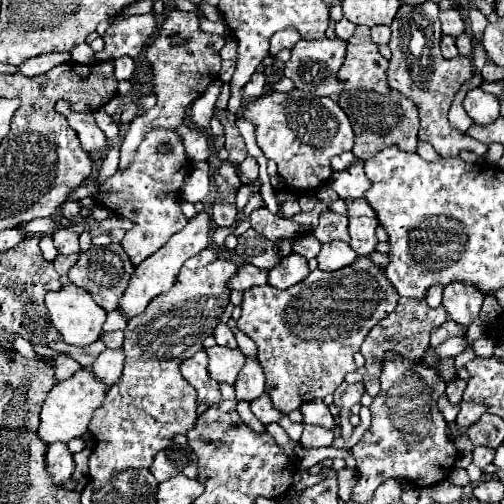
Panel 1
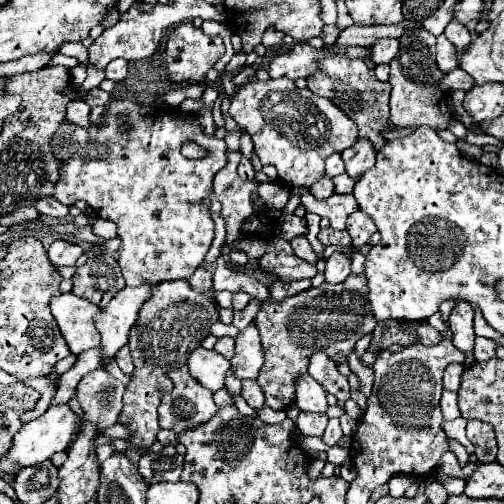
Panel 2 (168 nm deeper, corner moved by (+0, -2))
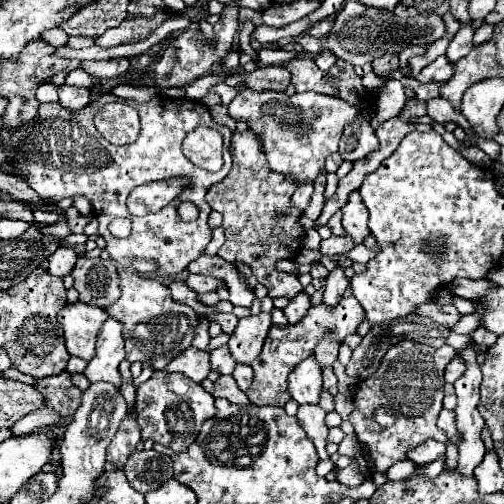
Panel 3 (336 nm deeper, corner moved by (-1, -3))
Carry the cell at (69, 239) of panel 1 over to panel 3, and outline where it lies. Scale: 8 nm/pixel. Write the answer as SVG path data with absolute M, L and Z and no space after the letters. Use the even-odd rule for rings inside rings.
M59 247L51 257L49 257L49 273L57 275L57 277L65 277L71 273L71 269L75 267L77 261L77 253L69 247Z

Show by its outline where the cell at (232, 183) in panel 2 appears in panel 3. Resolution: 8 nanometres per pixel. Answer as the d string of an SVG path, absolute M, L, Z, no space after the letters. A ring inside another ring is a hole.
M235 131L233 133L231 153L233 153L233 167L231 167L229 175L207 191L207 201L209 201L211 209L215 209L215 211L219 211L223 215L223 229L225 229L225 235L227 235L225 245L219 249L219 255L225 261L243 261L243 263L247 263L251 267L253 275L259 279L259 283L263 283L269 289L269 297L287 297L287 299L291 299L299 291L303 291L303 285L299 283L299 279L295 275L277 271L275 261L293 259L299 253L303 237L305 237L305 231L297 223L299 217L301 217L301 211L291 207L291 195L297 189L297 185L293 185L293 181L289 181L289 177L281 177L279 173L273 173L265 165L265 155L261 153L261 141L251 131L245 131L245 133Z

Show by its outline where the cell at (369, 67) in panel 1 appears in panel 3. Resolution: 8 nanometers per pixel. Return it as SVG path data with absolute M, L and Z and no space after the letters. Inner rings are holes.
M303 57L303 59L293 59L293 61L285 63L285 67L291 71L291 83L295 85L295 89L299 93L303 93L303 91L315 91L315 93L323 93L323 95L335 95L335 97L347 101L349 105L355 105L359 119L371 119L371 109L375 107L375 97L373 97L373 93L367 87L363 87L361 77L353 71L351 63L337 59L335 65L329 71L321 71L315 65L313 59Z

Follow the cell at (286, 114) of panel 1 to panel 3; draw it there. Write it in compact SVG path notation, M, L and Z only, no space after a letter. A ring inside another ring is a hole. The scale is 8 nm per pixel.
M245 89L241 91L231 103L229 103L229 115L235 121L245 121L249 129L259 135L265 157L269 167L275 173L289 175L297 185L307 185L315 183L315 179L325 171L325 159L337 151L339 141L343 137L345 125L351 125L357 119L357 109L353 109L349 103L341 101L339 97L329 97L321 93L293 93L291 97L285 91L255 91L255 89Z

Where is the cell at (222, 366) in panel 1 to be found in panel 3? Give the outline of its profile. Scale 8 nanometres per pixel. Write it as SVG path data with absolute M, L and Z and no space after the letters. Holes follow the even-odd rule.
M189 347L179 357L175 357L165 371L179 371L179 373L187 375L191 381L201 383L211 373L209 353L201 351L201 349L195 349L195 347Z

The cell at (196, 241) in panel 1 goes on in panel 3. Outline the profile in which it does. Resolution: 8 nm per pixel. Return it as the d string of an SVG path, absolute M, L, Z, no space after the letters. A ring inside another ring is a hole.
M109 317L101 331L97 333L97 349L95 357L89 361L83 371L89 381L109 381L113 385L121 385L119 363L125 359L125 339L123 339L123 323L115 317Z

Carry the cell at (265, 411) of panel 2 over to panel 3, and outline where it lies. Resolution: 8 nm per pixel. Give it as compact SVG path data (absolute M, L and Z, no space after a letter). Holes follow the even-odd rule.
M221 375L219 377L219 381L215 383L213 397L225 397L231 403L237 403L237 405L251 405L249 397L237 389L237 383L233 381L231 375Z

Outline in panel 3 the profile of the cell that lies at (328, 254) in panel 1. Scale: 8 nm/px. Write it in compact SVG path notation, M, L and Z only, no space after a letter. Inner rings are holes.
M335 267L335 269L329 273L329 277L327 277L327 287L325 287L323 303L329 305L329 307L337 305L337 303L341 301L343 293L345 293L347 285L349 285L349 279L345 277L343 267Z

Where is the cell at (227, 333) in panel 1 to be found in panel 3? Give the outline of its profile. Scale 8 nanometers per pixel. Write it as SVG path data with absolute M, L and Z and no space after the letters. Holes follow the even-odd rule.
M223 345L223 347L217 347L211 351L211 365L213 365L213 371L217 371L221 375L231 375L237 363L233 361L229 347Z

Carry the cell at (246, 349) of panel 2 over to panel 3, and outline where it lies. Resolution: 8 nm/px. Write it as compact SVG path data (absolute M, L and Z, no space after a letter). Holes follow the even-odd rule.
M259 313L239 319L239 325L229 339L229 349L237 363L251 365L259 357L269 325L271 325L271 313Z

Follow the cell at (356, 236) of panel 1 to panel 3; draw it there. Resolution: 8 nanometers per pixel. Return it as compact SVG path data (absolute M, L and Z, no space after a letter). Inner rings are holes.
M355 191L349 197L349 203L343 207L343 227L353 237L355 243L363 243L365 237L371 235L371 229L367 227L367 207L363 205L359 191Z

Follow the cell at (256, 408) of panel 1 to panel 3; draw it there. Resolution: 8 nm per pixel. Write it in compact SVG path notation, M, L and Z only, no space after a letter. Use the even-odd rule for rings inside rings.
M237 365L235 371L233 371L233 377L235 377L239 389L247 391L251 387L251 383L253 383L253 369L249 365Z

